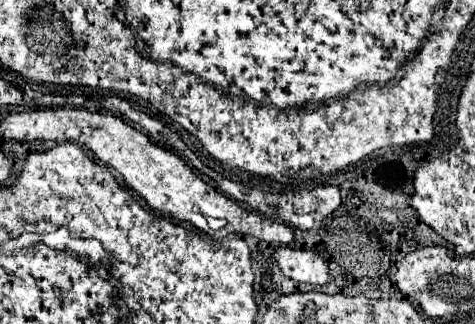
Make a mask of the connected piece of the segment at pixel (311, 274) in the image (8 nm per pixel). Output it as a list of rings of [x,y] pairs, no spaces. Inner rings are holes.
[[[279,246],[273,258],[277,260],[283,274],[295,282],[307,282],[315,286],[325,286],[329,282],[327,262],[315,252]]]

